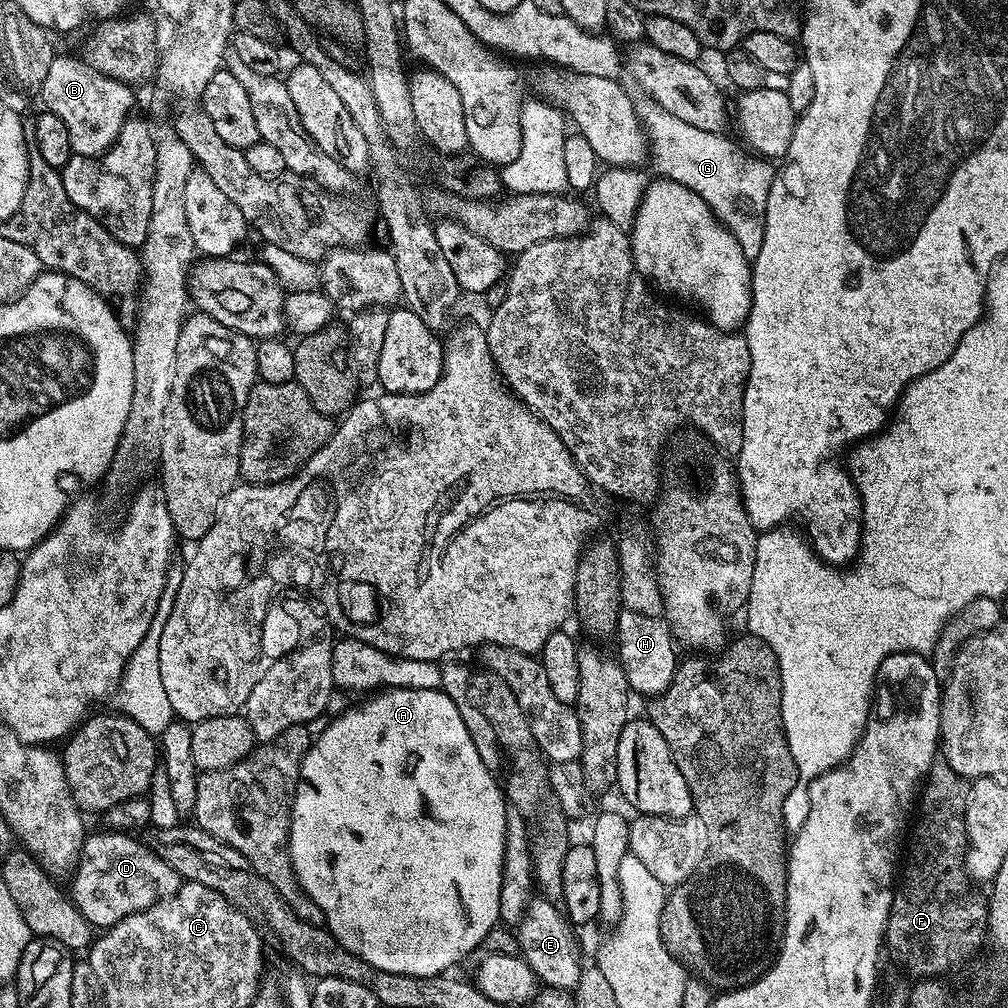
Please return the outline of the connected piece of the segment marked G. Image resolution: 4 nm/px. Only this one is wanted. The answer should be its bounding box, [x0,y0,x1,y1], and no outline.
[664,120,778,258]

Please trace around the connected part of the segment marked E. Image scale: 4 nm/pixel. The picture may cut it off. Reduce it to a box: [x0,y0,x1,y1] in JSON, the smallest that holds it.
[517,898,584,991]

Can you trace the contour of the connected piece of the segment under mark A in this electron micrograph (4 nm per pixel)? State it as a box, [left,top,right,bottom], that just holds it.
[290,688,510,976]

